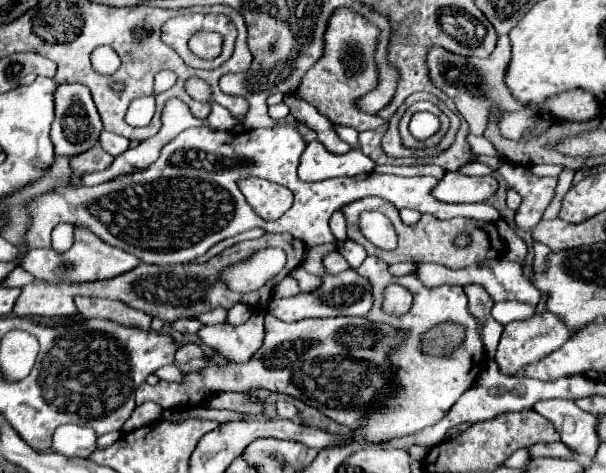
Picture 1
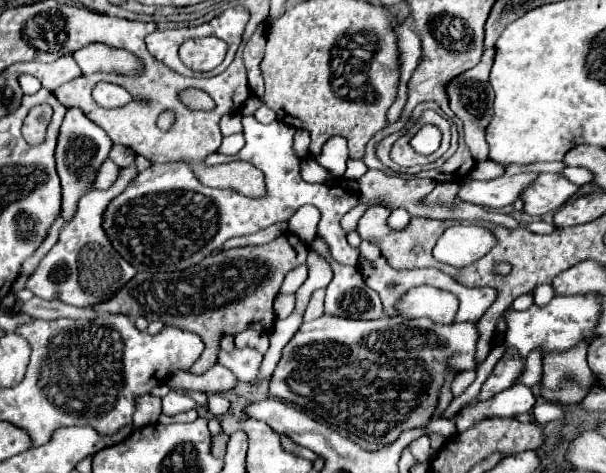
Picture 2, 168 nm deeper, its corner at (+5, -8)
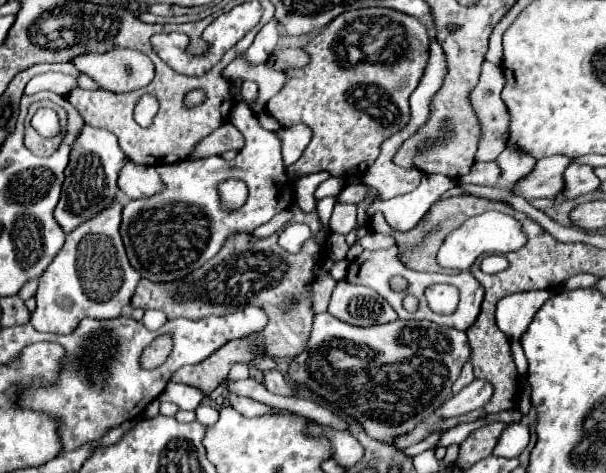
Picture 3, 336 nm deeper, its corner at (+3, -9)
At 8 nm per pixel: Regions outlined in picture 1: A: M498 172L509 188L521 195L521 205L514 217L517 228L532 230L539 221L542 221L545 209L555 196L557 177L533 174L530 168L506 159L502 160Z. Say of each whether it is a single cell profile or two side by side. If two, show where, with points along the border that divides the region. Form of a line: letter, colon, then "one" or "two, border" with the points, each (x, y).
A: one

